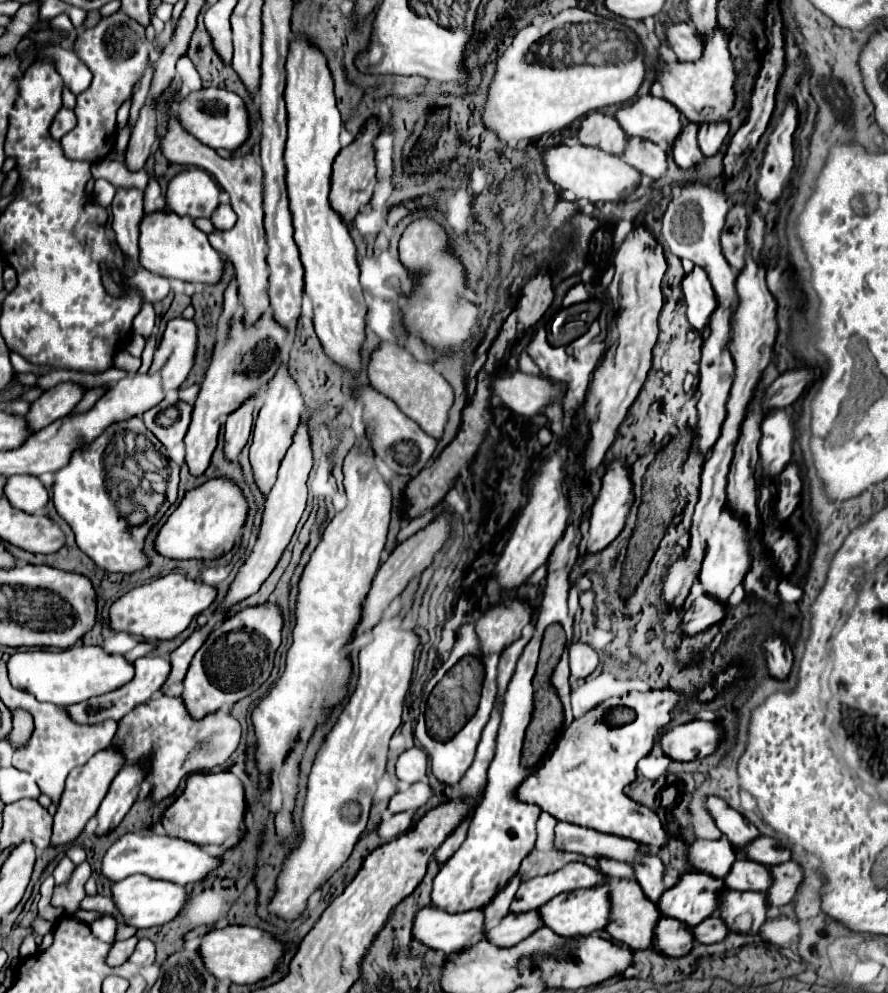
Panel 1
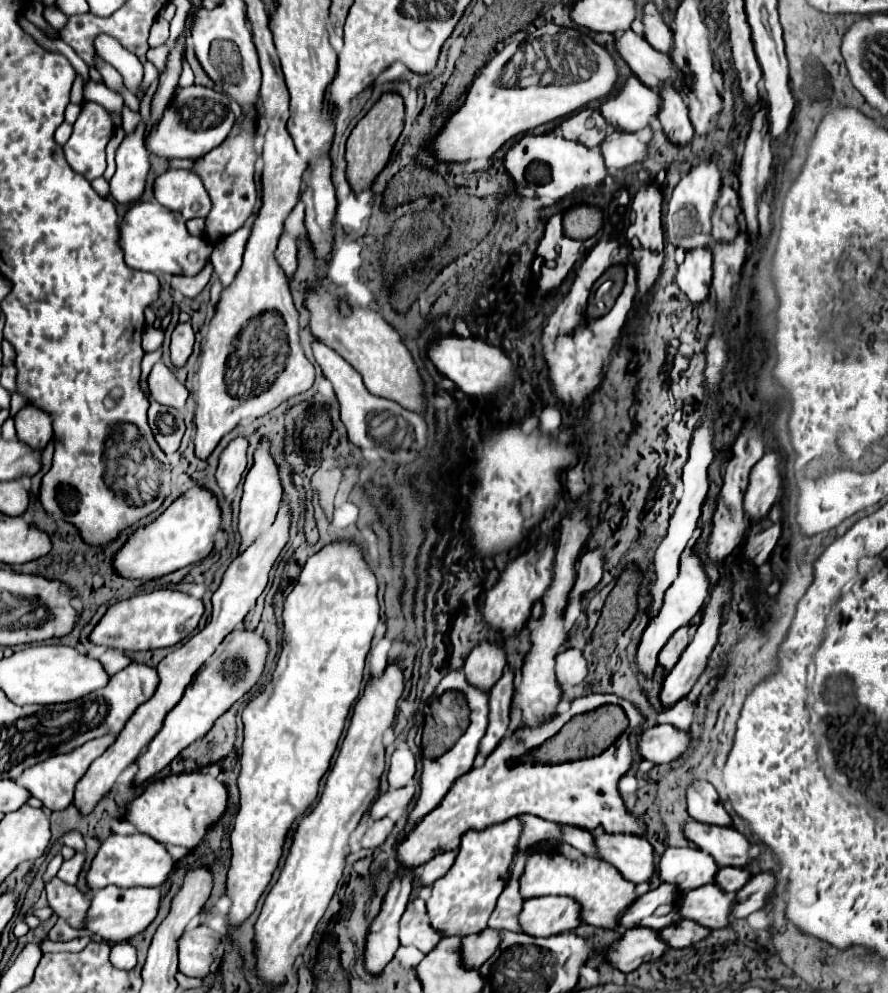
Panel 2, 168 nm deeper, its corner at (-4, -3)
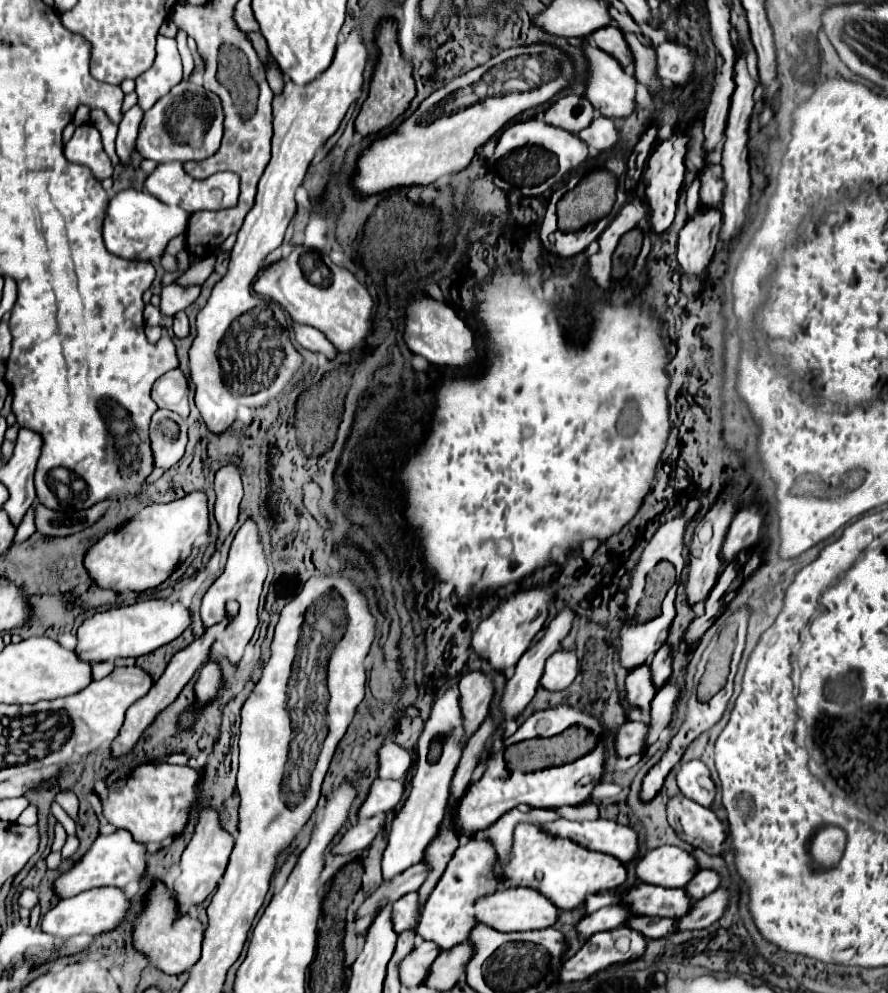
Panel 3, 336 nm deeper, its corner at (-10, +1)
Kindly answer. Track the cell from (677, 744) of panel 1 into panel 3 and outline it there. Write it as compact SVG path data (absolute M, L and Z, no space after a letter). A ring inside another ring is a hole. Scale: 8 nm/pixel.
M625 723L615 735L617 757L629 757L643 751L643 741L647 735L647 723Z

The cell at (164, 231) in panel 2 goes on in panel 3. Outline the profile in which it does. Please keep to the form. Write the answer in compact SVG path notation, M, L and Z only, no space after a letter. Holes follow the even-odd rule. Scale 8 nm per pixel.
M125 189L109 199L101 233L109 253L123 259L149 261L151 257L161 257L165 253L167 243L173 237L181 235L181 229L187 229L187 219L189 213L181 207L169 207L147 191Z

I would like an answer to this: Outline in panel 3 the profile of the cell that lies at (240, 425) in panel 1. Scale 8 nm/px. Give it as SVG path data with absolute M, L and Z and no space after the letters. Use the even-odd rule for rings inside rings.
M227 465L217 471L215 477L215 521L219 525L219 539L217 539L217 549L237 523L239 515L239 503L243 497L243 485L241 485L241 475L235 465Z

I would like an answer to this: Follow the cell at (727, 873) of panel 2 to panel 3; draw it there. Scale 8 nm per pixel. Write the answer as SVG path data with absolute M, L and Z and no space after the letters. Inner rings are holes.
M701 869L695 873L695 879L691 879L691 883L687 883L687 887L683 887L683 889L687 891L687 897L701 899L701 897L709 895L711 891L715 891L717 887L719 887L719 875L715 871Z

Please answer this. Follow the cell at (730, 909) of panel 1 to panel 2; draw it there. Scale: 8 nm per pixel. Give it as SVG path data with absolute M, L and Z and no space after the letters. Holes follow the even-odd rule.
M715 883L681 893L679 899L679 915L685 919L693 919L709 929L727 927L733 919L731 909L733 897L721 891Z

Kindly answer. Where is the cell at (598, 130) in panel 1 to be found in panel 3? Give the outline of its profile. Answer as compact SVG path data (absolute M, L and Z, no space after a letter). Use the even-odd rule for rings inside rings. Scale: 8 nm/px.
M563 95L543 111L549 125L567 129L571 133L585 129L591 123L593 113L595 111L591 103L587 99L581 99L579 95Z

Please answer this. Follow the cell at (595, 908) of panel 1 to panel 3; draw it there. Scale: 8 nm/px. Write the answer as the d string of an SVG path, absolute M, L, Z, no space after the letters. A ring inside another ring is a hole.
M497 889L483 899L473 903L473 915L477 923L489 925L491 929L509 933L509 931L533 931L533 929L547 929L557 921L559 909L541 893L533 889Z

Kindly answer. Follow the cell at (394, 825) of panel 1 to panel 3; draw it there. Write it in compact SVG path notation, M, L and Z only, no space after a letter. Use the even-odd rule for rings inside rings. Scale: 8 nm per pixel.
M375 815L371 819L365 819L365 821L359 821L357 825L349 827L345 831L345 835L341 837L341 841L333 847L333 853L335 855L341 855L341 853L355 853L355 851L363 851L369 847L369 843L375 839L375 835L379 833L381 825L383 825L383 819L385 815Z

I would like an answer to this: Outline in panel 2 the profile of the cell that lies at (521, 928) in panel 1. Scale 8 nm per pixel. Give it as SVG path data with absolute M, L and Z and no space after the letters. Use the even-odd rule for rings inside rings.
M485 927L481 933L467 935L461 945L465 967L473 967L473 969L481 967L481 963L485 963L493 955L493 951L497 951L499 943L501 943L499 929Z

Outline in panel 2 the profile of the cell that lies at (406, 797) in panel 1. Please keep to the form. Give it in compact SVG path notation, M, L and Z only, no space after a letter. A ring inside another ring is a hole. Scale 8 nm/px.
M415 785L407 787L395 787L393 791L387 791L377 797L377 801L371 807L371 815L375 819L383 819L389 811L399 809L399 807L409 807L411 799L415 797Z

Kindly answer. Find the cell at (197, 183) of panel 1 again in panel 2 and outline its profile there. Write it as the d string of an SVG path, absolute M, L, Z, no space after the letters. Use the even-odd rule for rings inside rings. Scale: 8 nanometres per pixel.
M169 169L157 177L155 199L169 211L181 213L185 219L207 217L213 205L201 177L189 169Z

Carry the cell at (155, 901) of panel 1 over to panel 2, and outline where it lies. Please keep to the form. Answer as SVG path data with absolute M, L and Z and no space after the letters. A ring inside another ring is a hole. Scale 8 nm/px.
M105 887L99 889L93 899L91 899L91 909L85 921L85 927L95 933L101 935L105 941L127 941L131 937L135 937L137 933L143 933L157 917L159 913L159 905L161 905L161 889L153 889L153 887L129 887L129 889L121 889L121 887Z

